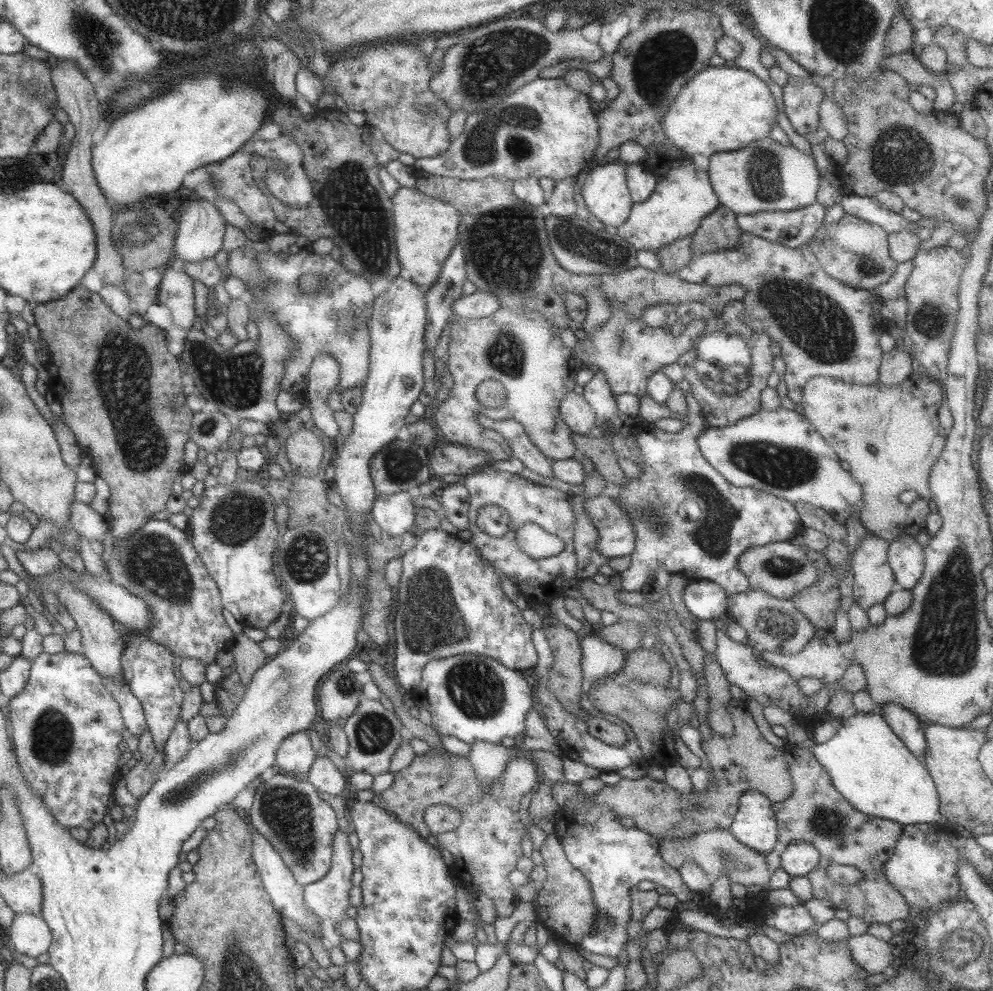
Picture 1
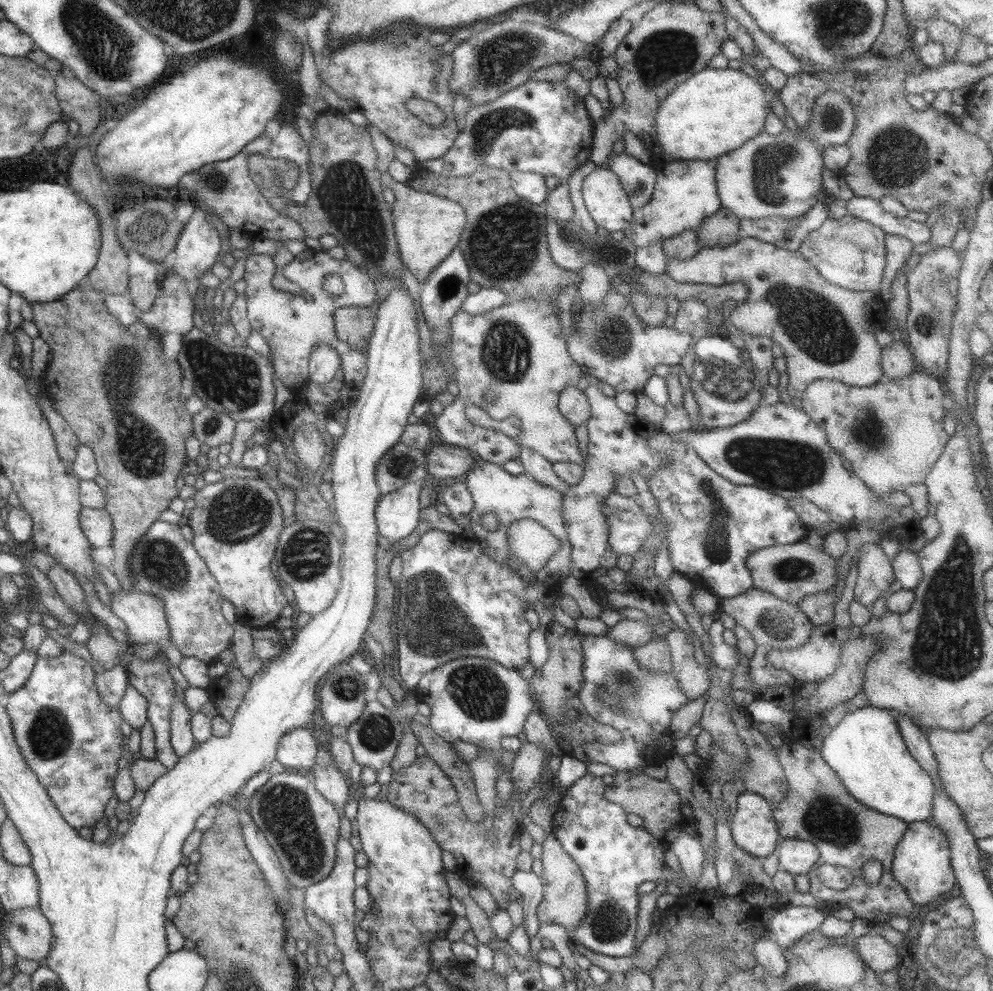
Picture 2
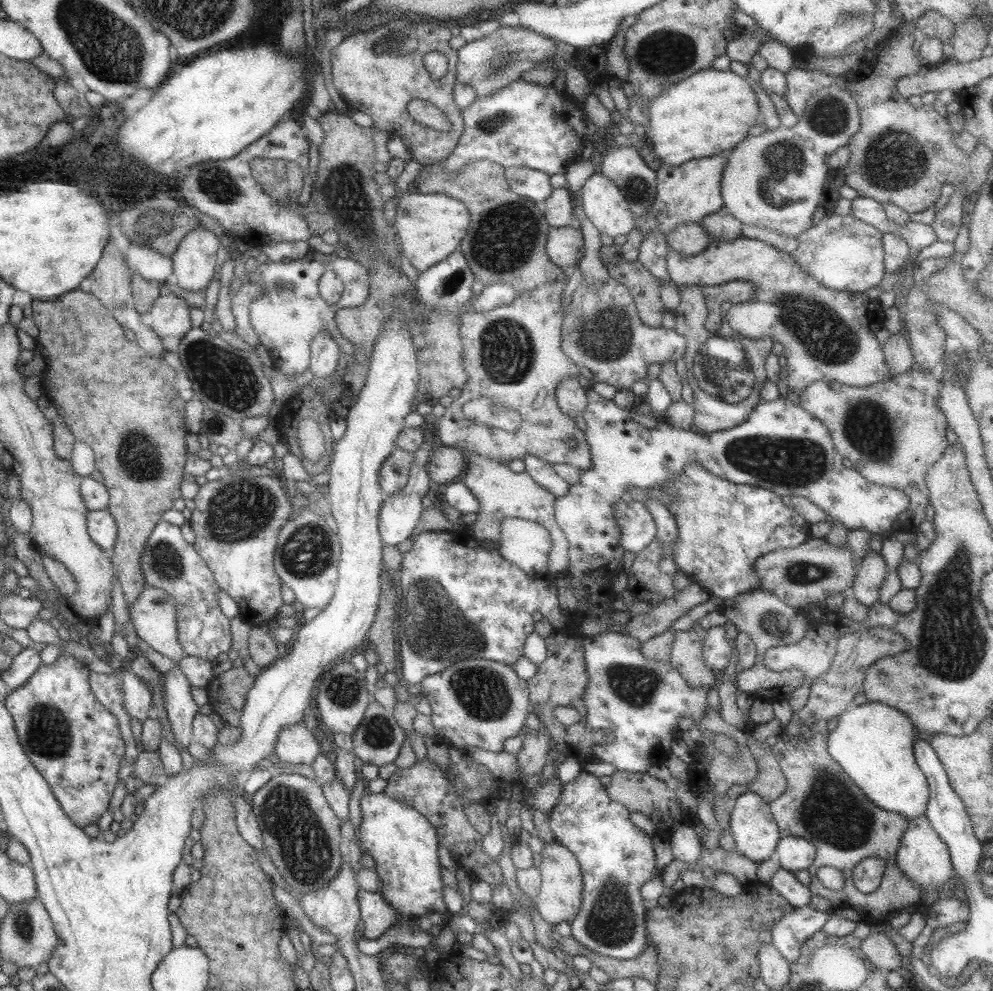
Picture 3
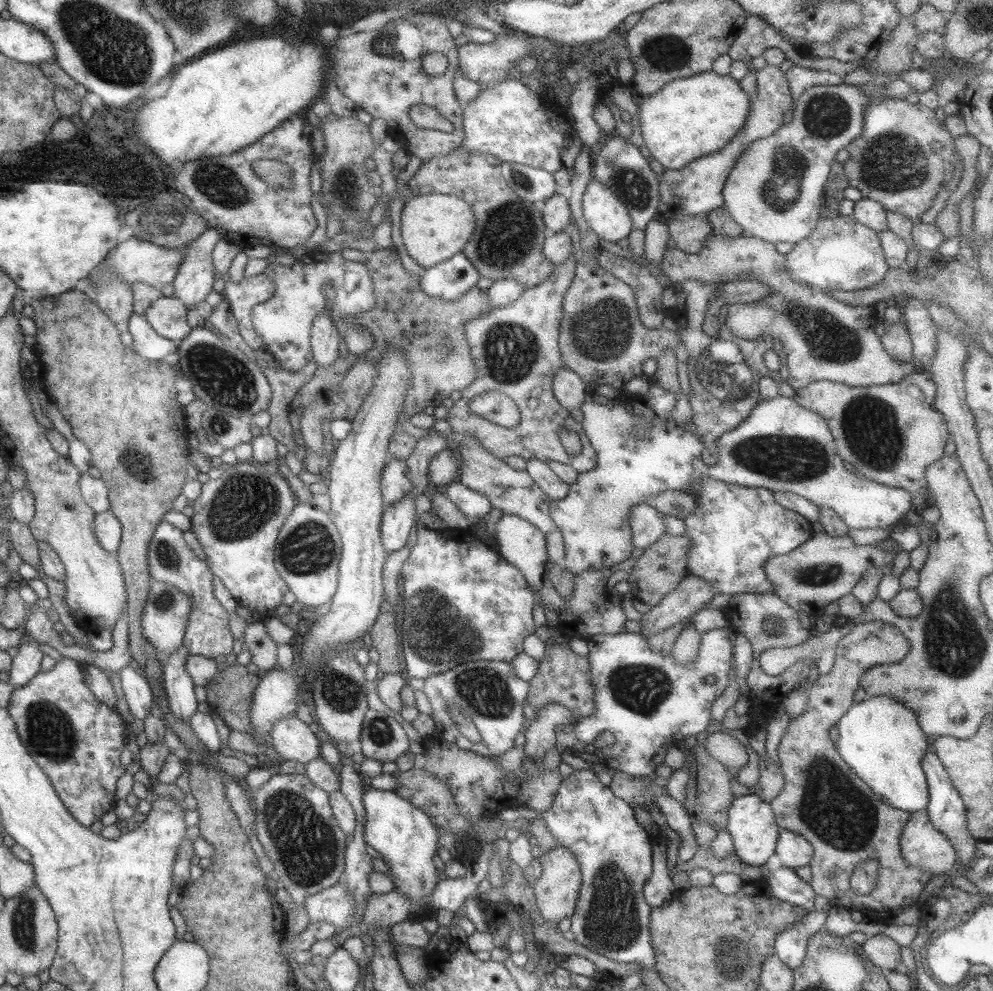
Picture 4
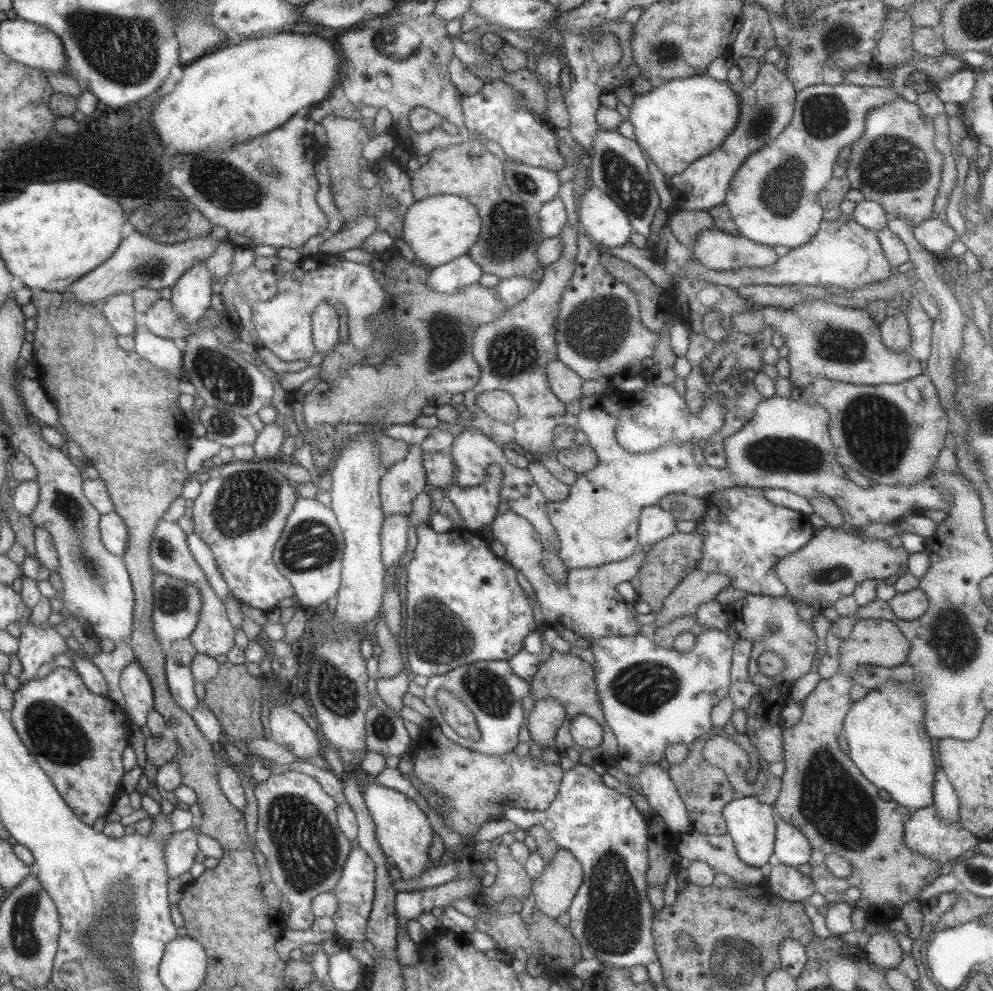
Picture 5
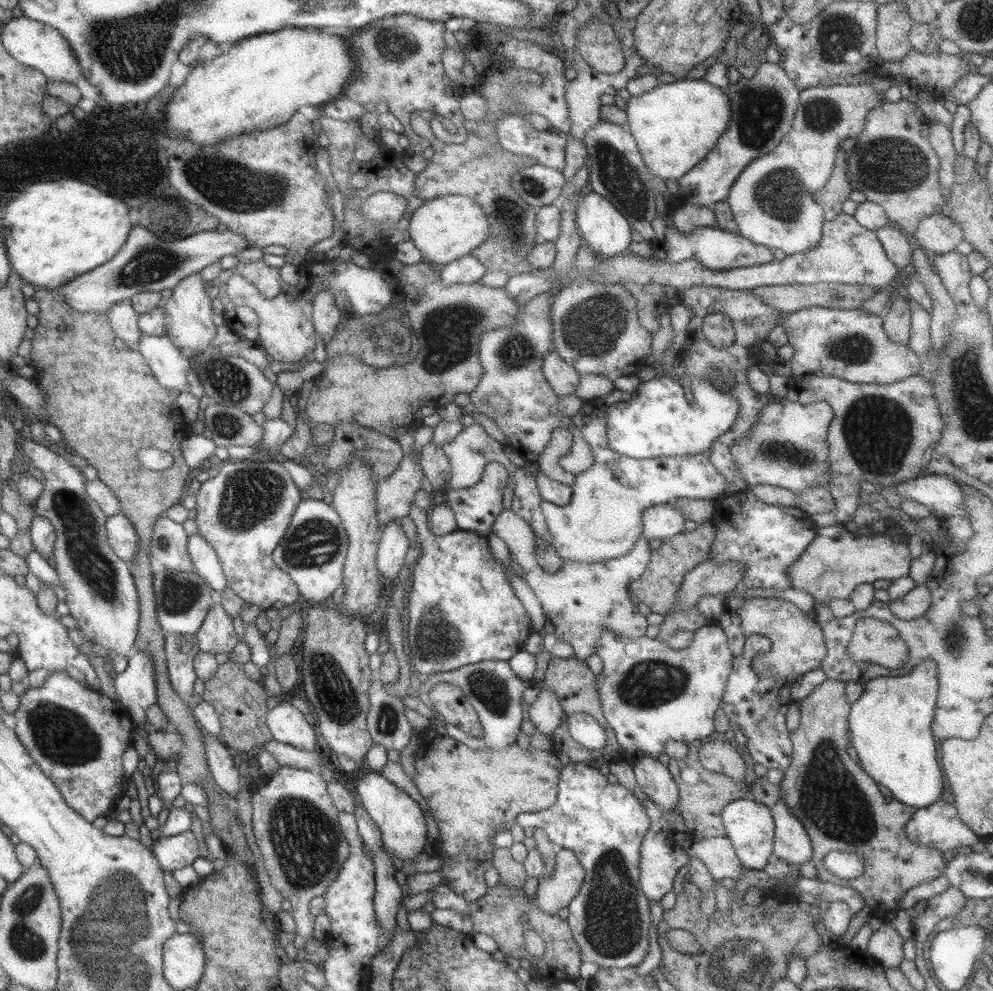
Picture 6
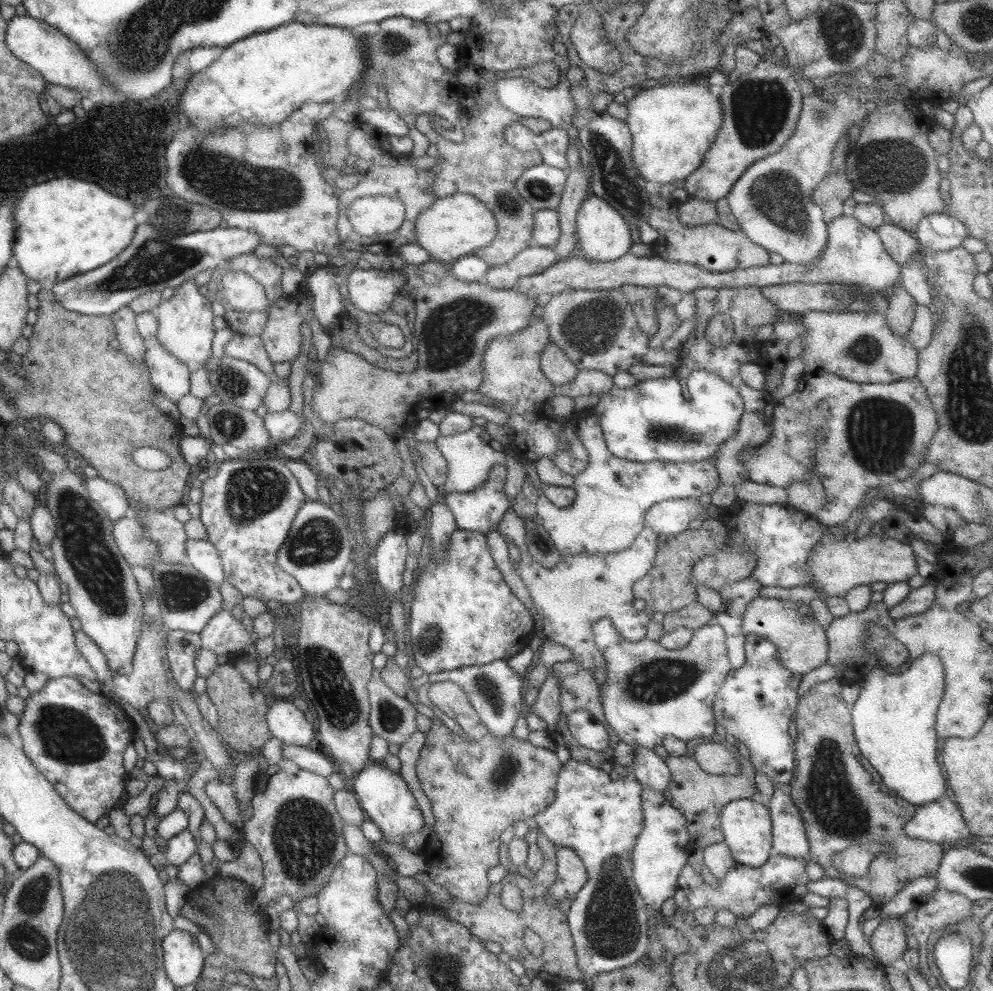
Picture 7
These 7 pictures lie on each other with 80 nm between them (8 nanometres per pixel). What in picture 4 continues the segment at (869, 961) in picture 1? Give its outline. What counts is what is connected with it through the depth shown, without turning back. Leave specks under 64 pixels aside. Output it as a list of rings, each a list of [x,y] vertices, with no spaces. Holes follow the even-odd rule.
[[[883,934],[866,937],[860,944],[861,952],[880,969],[888,972],[901,968],[899,958],[899,945]]]

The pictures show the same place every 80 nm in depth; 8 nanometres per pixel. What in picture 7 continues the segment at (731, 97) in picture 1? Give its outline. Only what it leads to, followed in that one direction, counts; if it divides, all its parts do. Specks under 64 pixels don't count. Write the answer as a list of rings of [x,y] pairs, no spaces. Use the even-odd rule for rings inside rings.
[[[695,80],[689,84],[667,84],[655,86],[639,92],[625,104],[627,116],[624,120],[632,140],[632,161],[638,173],[646,180],[657,185],[681,181],[701,164],[703,155],[715,140],[722,123],[722,108],[719,97],[708,88],[699,86]]]

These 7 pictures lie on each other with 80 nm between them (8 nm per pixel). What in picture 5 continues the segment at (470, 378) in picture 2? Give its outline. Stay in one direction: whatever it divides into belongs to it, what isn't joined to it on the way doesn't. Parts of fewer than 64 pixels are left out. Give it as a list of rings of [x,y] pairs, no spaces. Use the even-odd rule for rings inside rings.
[[[568,222],[558,234],[562,242],[562,255],[551,264],[545,267],[543,276],[539,282],[539,286],[533,289],[523,300],[515,306],[511,306],[505,310],[505,314],[501,314],[497,320],[483,324],[479,328],[475,328],[473,340],[471,340],[471,351],[475,363],[479,366],[480,376],[477,384],[462,392],[462,404],[465,406],[465,412],[457,412],[457,425],[462,429],[473,428],[483,433],[483,435],[493,443],[497,444],[502,450],[509,449],[522,454],[529,463],[538,462],[539,457],[543,454],[552,454],[565,468],[572,470],[575,474],[583,474],[591,470],[597,465],[597,457],[595,451],[589,446],[587,438],[580,430],[577,424],[576,416],[565,411],[565,405],[551,392],[548,385],[547,375],[545,375],[545,367],[547,363],[556,358],[556,341],[555,341],[555,320],[557,319],[557,311],[559,311],[559,299],[563,289],[567,287],[569,279],[573,276],[575,257],[578,251],[577,233],[569,227]],[[502,390],[506,392],[516,402],[518,408],[518,417],[512,424],[503,424],[489,418],[476,404],[475,397],[485,391]],[[558,425],[566,425],[575,430],[574,447],[572,449],[561,449],[552,451],[553,446],[553,430]]]

